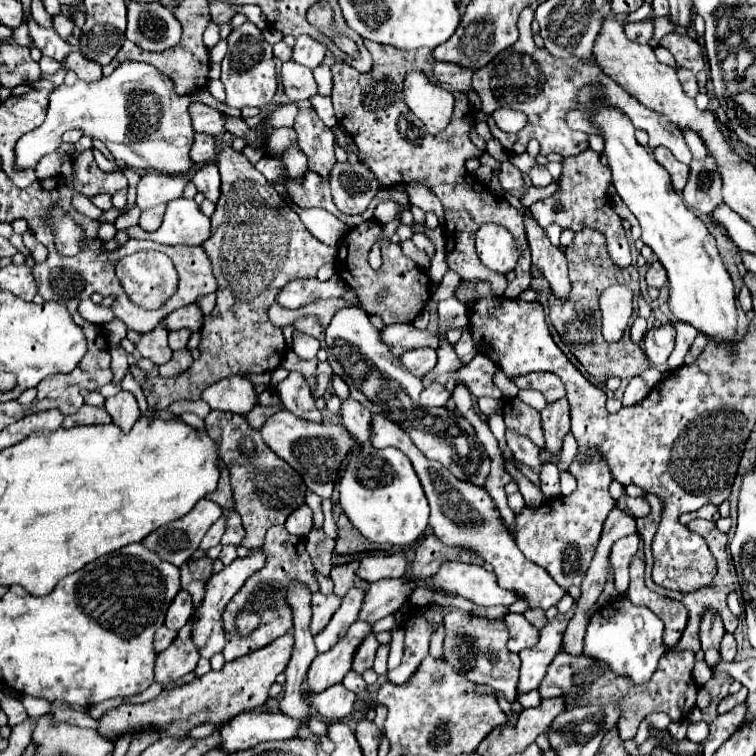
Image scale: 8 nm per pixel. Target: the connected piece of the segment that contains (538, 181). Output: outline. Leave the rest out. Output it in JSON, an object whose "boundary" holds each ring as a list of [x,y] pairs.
{"boundary":[[[538,163],[530,169],[528,177],[530,177],[532,185],[536,185],[536,187],[546,187],[546,185],[550,185],[550,183],[554,181],[554,179],[552,179],[552,175],[548,173],[548,169],[546,169],[544,165],[538,165]]]}

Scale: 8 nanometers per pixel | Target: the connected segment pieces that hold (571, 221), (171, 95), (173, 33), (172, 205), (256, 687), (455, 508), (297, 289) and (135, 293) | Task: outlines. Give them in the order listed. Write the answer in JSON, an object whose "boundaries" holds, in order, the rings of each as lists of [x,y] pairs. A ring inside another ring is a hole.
{"boundaries":[[[[586,149],[574,157],[564,159],[562,163],[562,175],[558,179],[558,193],[554,193],[550,199],[536,201],[530,207],[532,217],[538,221],[542,229],[546,229],[550,223],[558,223],[564,229],[570,231],[582,231],[584,227],[594,227],[602,231],[608,239],[608,253],[620,267],[628,267],[630,257],[630,245],[622,227],[622,219],[612,211],[612,205],[608,203],[608,185],[610,185],[610,167],[600,163],[600,155],[592,149]]],[[[124,61],[112,75],[92,83],[76,81],[72,87],[60,85],[50,93],[46,121],[18,141],[18,169],[34,169],[44,155],[52,153],[60,145],[64,131],[80,129],[84,135],[104,141],[114,159],[122,159],[130,169],[154,169],[166,175],[188,175],[192,167],[188,153],[194,135],[188,105],[190,97],[176,95],[174,83],[164,73],[160,73],[154,65],[138,61]],[[144,93],[156,95],[162,111],[156,115],[156,119],[150,115],[140,115],[136,121],[130,113],[130,105],[134,95]]],[[[128,1],[126,39],[144,51],[166,51],[180,43],[182,27],[172,11],[160,3]]],[[[174,199],[168,203],[162,227],[154,233],[145,232],[139,225],[128,229],[130,239],[152,240],[166,245],[202,245],[210,237],[210,219],[200,211],[198,203],[194,199]]],[[[290,633],[278,637],[274,643],[266,645],[264,649],[258,649],[250,655],[244,655],[236,661],[226,663],[220,671],[210,671],[198,679],[194,679],[188,685],[176,687],[172,691],[162,691],[156,699],[142,703],[142,705],[130,705],[122,703],[120,707],[108,711],[100,719],[100,735],[106,735],[108,739],[116,739],[124,731],[132,729],[138,731],[138,727],[146,727],[146,723],[158,723],[162,727],[162,735],[174,735],[184,737],[190,733],[192,727],[200,723],[222,723],[230,717],[236,717],[242,711],[256,709],[266,703],[268,689],[276,681],[280,673],[284,673],[290,655],[294,647],[294,637]]],[[[372,415],[370,441],[376,449],[384,449],[384,447],[402,449],[412,459],[412,465],[418,473],[418,479],[424,487],[424,493],[426,493],[430,509],[432,509],[430,527],[432,527],[434,535],[438,535],[438,539],[442,539],[446,545],[452,545],[452,547],[474,549],[480,557],[484,557],[486,563],[492,565],[492,569],[498,577],[498,585],[502,585],[502,589],[518,593],[520,597],[526,597],[530,601],[530,607],[540,607],[546,611],[548,607],[556,605],[566,595],[566,591],[562,587],[558,587],[558,583],[554,583],[554,579],[550,579],[546,569],[538,567],[536,563],[530,563],[518,551],[514,537],[502,523],[500,513],[498,513],[494,501],[490,499],[490,495],[486,493],[486,489],[480,489],[470,483],[462,483],[460,479],[454,479],[454,475],[450,475],[450,471],[446,467],[442,467],[442,463],[426,459],[414,447],[412,439],[406,435],[406,431],[402,431],[396,423],[392,423],[390,419],[386,419],[382,415]]],[[[336,275],[326,283],[322,283],[318,279],[294,279],[282,289],[282,293],[278,295],[276,301],[286,309],[298,309],[316,299],[342,297],[346,293],[346,289],[348,289],[346,283],[342,283],[342,279]]],[[[138,251],[134,255],[126,255],[116,265],[116,277],[124,287],[128,299],[138,303],[138,307],[164,307],[164,303],[178,289],[178,273],[168,255],[158,251]]]]}

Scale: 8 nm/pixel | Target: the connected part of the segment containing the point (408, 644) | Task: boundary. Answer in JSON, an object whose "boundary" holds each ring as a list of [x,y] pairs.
{"boundary":[[[430,607],[428,615],[422,617],[422,609],[414,609],[408,615],[408,627],[406,627],[406,637],[404,637],[404,657],[402,663],[388,671],[388,679],[394,683],[406,683],[406,679],[414,673],[414,667],[428,655],[428,641],[430,635],[444,617],[442,607]]]}

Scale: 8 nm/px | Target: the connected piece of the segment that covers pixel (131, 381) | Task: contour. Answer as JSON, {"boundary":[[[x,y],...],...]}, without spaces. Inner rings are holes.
{"boundary":[[[128,373],[124,379],[122,379],[122,389],[129,391],[134,395],[136,401],[138,401],[138,407],[140,407],[140,411],[142,413],[146,413],[146,409],[148,409],[148,403],[146,403],[146,397],[142,395],[142,389],[140,389],[140,385],[136,383],[136,379]]]}

